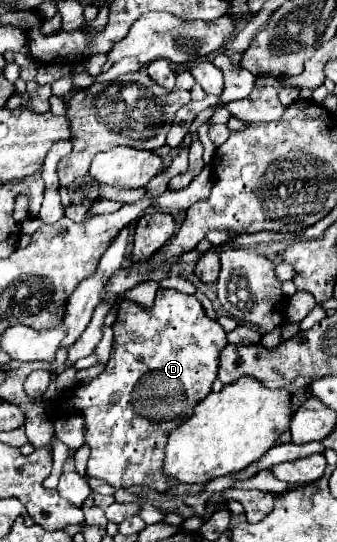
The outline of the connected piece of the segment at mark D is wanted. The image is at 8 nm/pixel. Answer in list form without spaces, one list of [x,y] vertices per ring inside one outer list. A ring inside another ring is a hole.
[[[158,289],[156,301],[150,309],[140,309],[134,301],[122,301],[118,309],[114,329],[114,345],[106,369],[90,383],[76,385],[68,393],[60,393],[54,401],[60,415],[80,415],[86,423],[86,445],[90,447],[90,459],[86,473],[90,477],[104,479],[112,487],[150,487],[170,499],[154,501],[162,513],[178,513],[184,519],[194,511],[184,505],[188,495],[202,495],[206,483],[170,483],[162,471],[164,447],[172,429],[190,419],[194,407],[212,391],[212,383],[218,375],[218,351],[228,343],[226,331],[218,321],[210,319],[200,301],[194,295],[184,295],[174,289]]]

